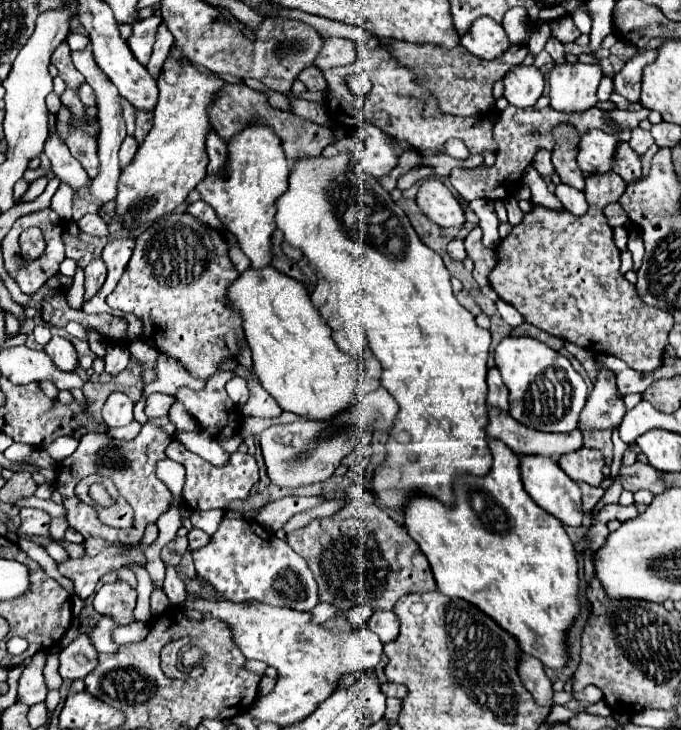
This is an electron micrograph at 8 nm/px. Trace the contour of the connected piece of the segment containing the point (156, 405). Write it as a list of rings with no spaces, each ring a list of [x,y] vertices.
[[[152,393],[148,399],[146,399],[146,407],[144,407],[144,413],[148,417],[166,417],[170,407],[174,405],[176,397],[174,395],[164,395],[164,393]]]

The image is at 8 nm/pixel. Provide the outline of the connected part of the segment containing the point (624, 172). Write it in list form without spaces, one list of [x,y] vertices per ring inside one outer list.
[[[624,141],[618,143],[618,147],[616,147],[614,159],[612,159],[612,171],[618,173],[626,183],[640,179],[640,173],[642,173],[640,157]]]

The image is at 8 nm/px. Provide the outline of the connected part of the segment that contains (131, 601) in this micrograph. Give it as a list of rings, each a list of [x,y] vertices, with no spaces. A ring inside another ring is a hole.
[[[118,579],[116,583],[106,583],[96,591],[94,609],[102,615],[110,615],[120,621],[120,625],[132,623],[132,611],[136,607],[136,589],[126,581]]]

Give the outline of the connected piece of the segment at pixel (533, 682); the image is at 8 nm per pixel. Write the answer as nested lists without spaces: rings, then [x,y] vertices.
[[[522,653],[518,673],[520,673],[520,679],[522,679],[524,687],[530,689],[530,693],[532,693],[532,697],[538,705],[548,707],[548,709],[552,709],[556,705],[554,699],[552,699],[554,697],[552,681],[546,677],[546,673],[542,669],[542,663],[536,657],[530,657],[530,655]]]

